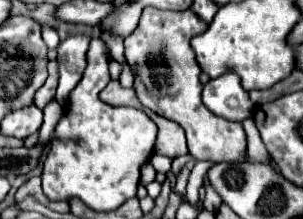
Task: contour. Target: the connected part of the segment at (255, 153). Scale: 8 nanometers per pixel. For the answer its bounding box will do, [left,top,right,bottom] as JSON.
[242,118,277,168]

